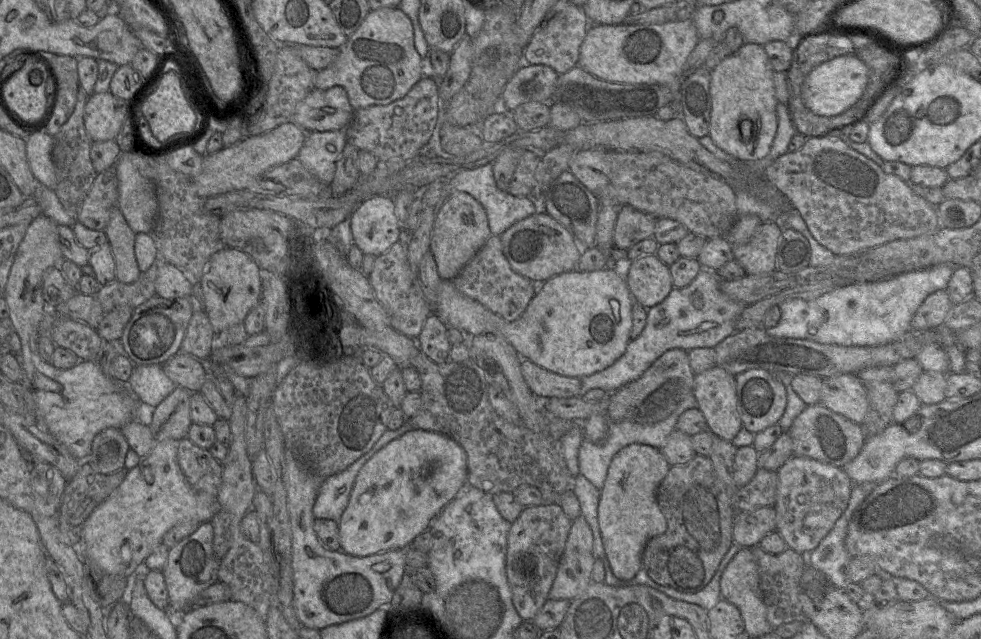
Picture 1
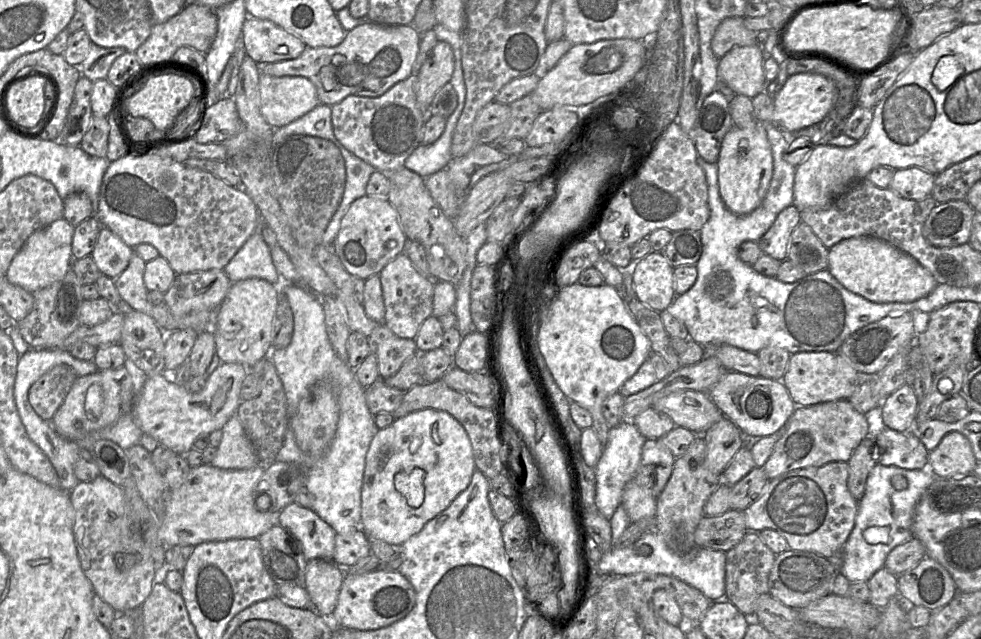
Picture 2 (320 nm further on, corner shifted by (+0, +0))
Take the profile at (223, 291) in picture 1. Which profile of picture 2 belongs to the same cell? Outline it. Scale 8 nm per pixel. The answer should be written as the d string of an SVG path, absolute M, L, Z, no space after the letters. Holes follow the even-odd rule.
M259 278L231 284L217 308L214 328L216 353L222 363L240 363L250 368L271 353L274 317L280 301L279 287Z

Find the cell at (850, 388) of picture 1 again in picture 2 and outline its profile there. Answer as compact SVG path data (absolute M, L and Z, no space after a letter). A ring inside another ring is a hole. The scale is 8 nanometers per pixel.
M799 352L791 354L782 382L797 406L812 406L848 400L860 384L860 374L837 352Z

